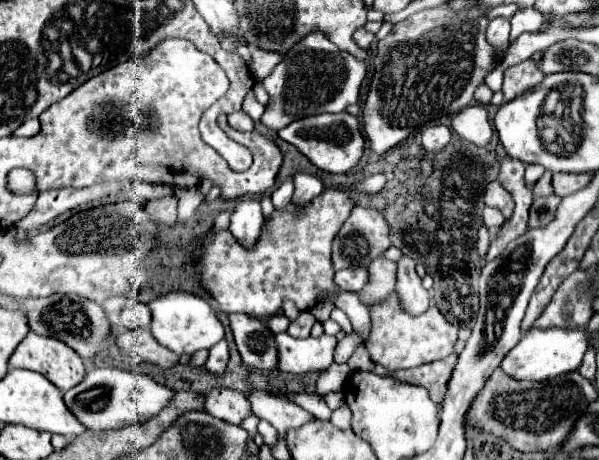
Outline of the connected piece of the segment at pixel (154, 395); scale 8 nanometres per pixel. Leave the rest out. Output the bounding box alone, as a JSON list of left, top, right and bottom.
[63,367,173,431]

